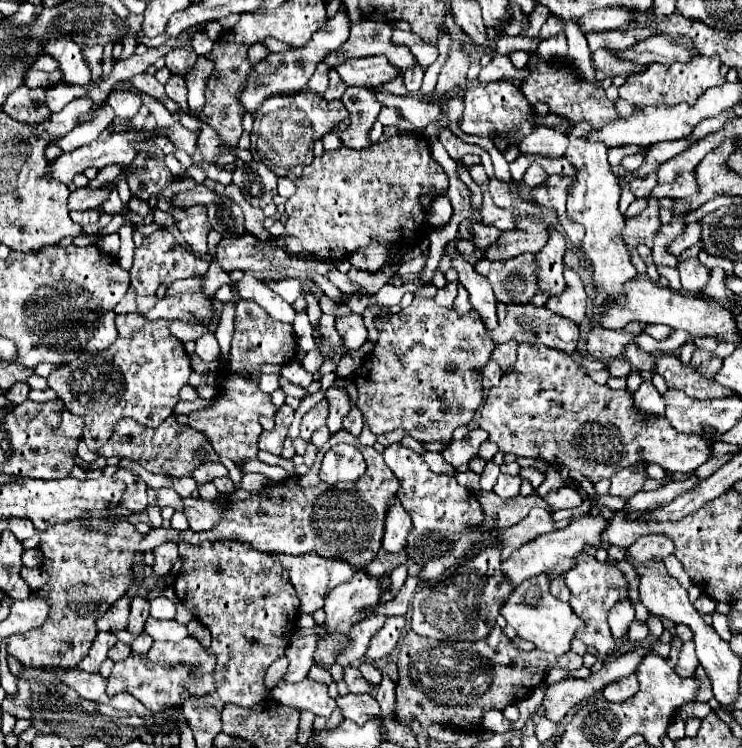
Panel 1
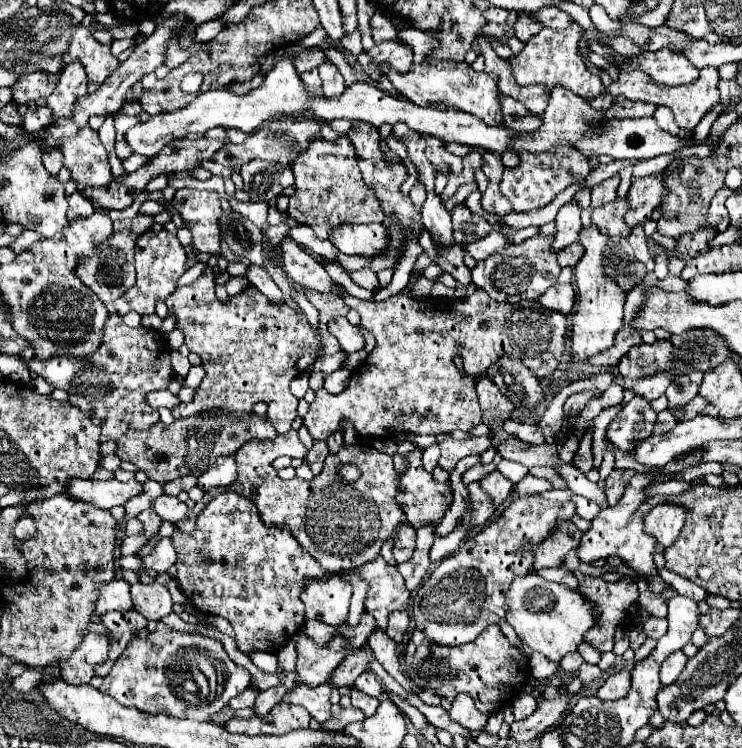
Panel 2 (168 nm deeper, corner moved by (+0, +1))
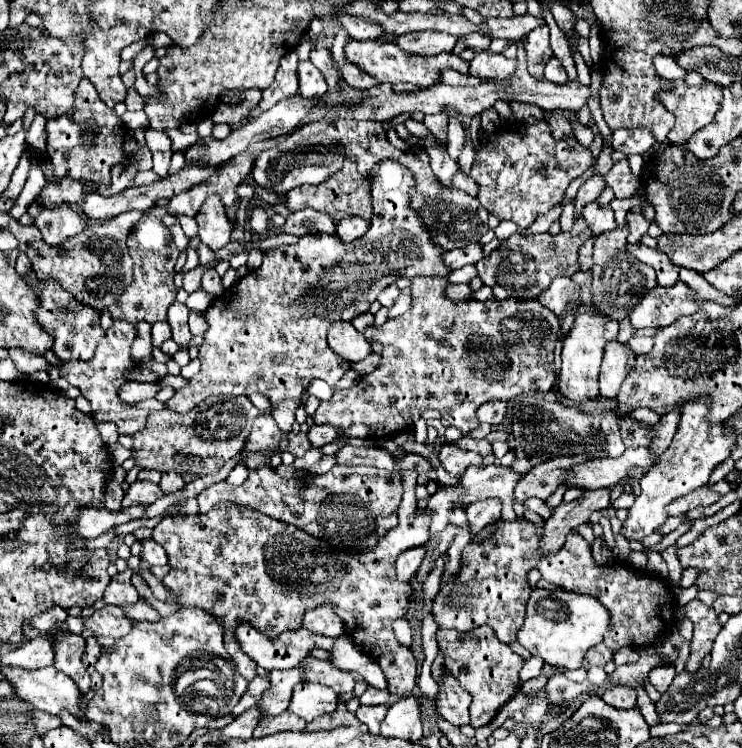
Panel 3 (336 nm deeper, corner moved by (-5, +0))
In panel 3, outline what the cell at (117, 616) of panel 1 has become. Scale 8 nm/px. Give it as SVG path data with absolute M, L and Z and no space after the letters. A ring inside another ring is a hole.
M127 569L123 573L117 573L111 583L107 585L105 593L103 593L103 601L107 605L133 605L139 601L137 589L131 585L131 575L133 571Z

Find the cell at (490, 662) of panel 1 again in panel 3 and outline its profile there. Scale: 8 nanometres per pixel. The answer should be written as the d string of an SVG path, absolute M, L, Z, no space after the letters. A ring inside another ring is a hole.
M481 627L473 629L473 633L457 633L455 629L441 629L435 633L437 645L445 655L445 671L457 677L461 687L469 691L473 697L471 703L471 725L475 729L489 725L499 709L515 695L519 685L519 671L523 667L523 659L511 651L507 643L501 643L493 629Z

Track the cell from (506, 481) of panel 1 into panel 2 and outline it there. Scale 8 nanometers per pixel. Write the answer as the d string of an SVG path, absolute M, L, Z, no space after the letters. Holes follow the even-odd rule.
M494 472L480 480L480 488L490 496L492 506L500 508L512 490L512 482L506 476L502 476L500 472Z

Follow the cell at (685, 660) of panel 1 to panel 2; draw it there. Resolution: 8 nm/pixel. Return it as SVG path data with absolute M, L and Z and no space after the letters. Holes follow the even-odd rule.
M682 650L670 654L670 656L664 660L662 668L660 668L660 682L662 682L664 686L676 682L676 678L680 676L680 672L682 672L682 668L684 668L686 662L688 662L688 658L684 656Z

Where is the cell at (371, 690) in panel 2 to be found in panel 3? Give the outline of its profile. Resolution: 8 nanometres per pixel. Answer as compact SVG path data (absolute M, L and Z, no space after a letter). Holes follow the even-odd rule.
M367 685L365 693L359 697L361 705L385 705L389 703L389 691L381 691L381 689L375 689L371 685Z

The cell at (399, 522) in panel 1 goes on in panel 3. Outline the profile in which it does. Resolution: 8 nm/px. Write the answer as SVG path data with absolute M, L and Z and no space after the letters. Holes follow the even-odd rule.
M413 547L409 551L403 551L397 559L397 579L399 581L411 581L415 571L419 569L421 561L425 557L425 547Z

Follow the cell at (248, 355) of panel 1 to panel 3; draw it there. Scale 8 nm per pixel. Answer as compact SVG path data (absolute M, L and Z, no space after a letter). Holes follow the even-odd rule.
M379 161L371 169L371 197L373 197L373 219L369 233L361 241L341 245L335 235L305 235L295 245L281 245L265 251L263 265L245 275L235 287L223 297L211 301L211 307L203 311L209 323L205 343L199 345L198 359L201 371L189 381L185 389L179 389L173 399L167 401L169 411L189 413L209 395L251 395L261 393L271 401L271 417L279 431L289 433L295 423L295 411L301 405L301 395L307 391L313 379L323 379L331 387L349 371L349 363L331 351L327 343L327 329L335 319L351 321L365 313L371 301L377 299L379 291L395 283L397 277L425 275L425 277L447 277L451 267L445 265L445 249L435 245L425 221L417 209L411 207L409 191L415 187L413 173L399 161Z

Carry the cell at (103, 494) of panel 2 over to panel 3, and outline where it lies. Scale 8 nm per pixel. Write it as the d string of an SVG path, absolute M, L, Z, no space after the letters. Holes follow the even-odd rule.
M135 481L127 491L125 497L121 501L121 507L129 507L129 505L151 505L153 501L161 499L164 493L159 489L157 483L149 483L149 481Z

